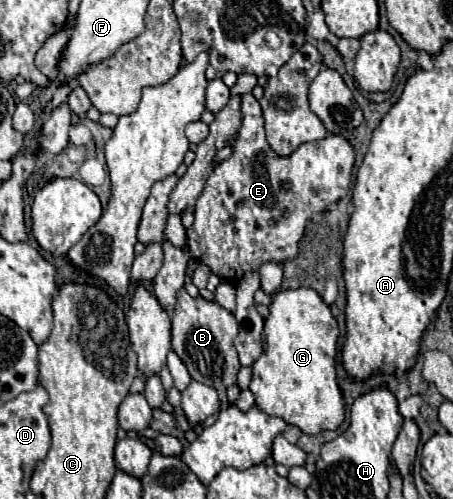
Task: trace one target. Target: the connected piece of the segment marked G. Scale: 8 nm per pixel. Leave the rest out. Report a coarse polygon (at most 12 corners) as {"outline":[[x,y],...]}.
{"outline":[[314,289],[276,293],[256,407],[306,435],[336,431],[340,335]]}

